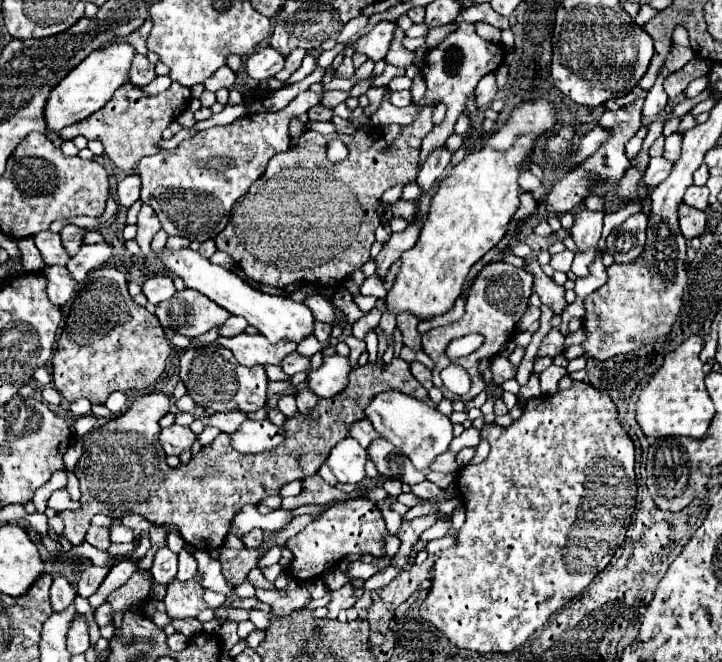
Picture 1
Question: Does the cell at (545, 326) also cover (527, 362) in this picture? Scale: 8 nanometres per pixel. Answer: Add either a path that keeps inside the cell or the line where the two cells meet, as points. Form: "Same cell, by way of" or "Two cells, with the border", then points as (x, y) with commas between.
Same cell, by way of (535, 344)

